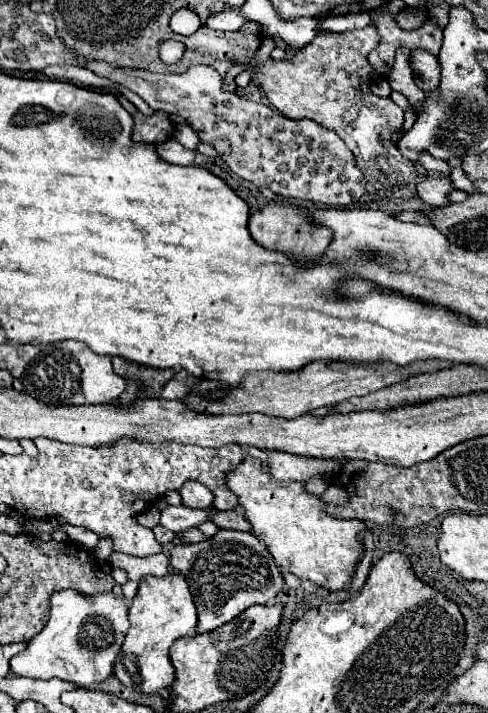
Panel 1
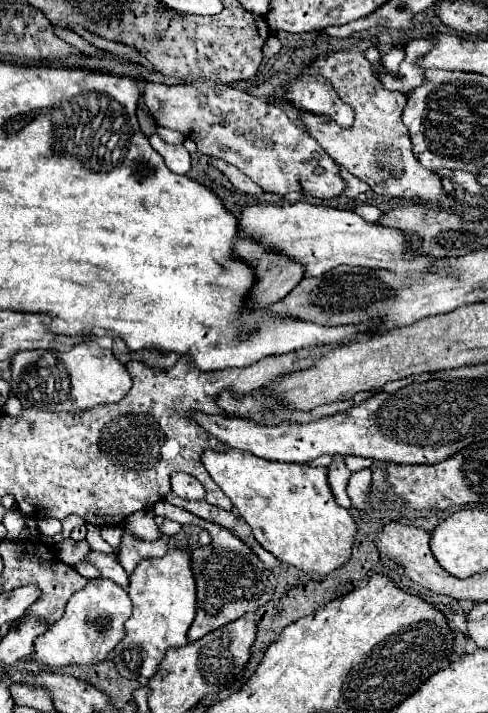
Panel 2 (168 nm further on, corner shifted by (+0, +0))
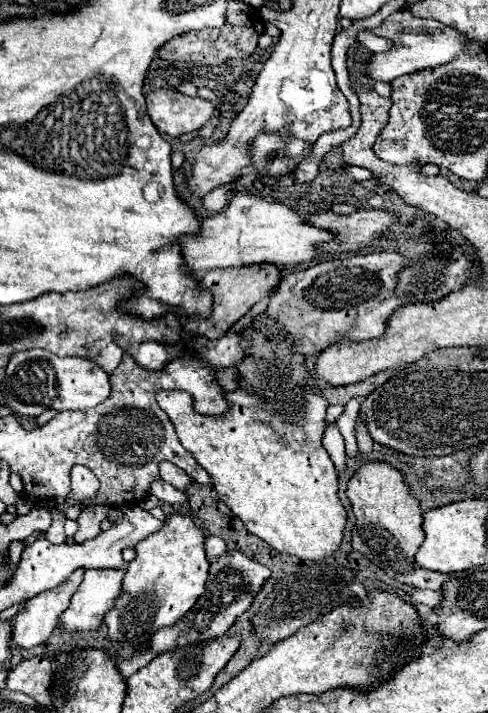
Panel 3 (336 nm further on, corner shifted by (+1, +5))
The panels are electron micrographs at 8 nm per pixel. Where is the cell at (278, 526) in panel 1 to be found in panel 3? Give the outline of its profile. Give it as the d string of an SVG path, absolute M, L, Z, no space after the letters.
M266 325L266 329L252 335L252 359L246 359L238 365L242 375L240 389L226 393L232 407L224 417L198 415L192 409L192 397L186 391L158 391L156 401L172 419L182 447L192 453L194 459L208 471L218 497L232 509L236 517L242 519L246 529L280 553L316 561L334 555L340 549L346 527L346 509L338 497L338 477L320 441L324 435L328 401L314 393L318 381L310 371L314 365L312 359L304 361L302 357L296 357L290 347L290 339L274 339L272 343L264 341L274 329L274 325Z

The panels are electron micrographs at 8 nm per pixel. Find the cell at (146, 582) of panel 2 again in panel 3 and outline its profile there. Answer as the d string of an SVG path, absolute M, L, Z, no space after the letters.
M170 515L160 533L152 533L136 545L136 559L128 563L122 581L122 595L104 617L110 643L120 659L148 653L152 635L180 621L204 593L210 567L204 539L206 531L192 517Z

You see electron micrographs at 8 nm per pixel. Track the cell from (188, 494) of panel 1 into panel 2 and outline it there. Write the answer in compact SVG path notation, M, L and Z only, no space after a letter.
M175 472L171 476L171 490L175 494L179 494L181 498L187 498L187 500L201 500L205 498L205 490L201 486L201 482L197 482L197 478L185 474L185 472Z

